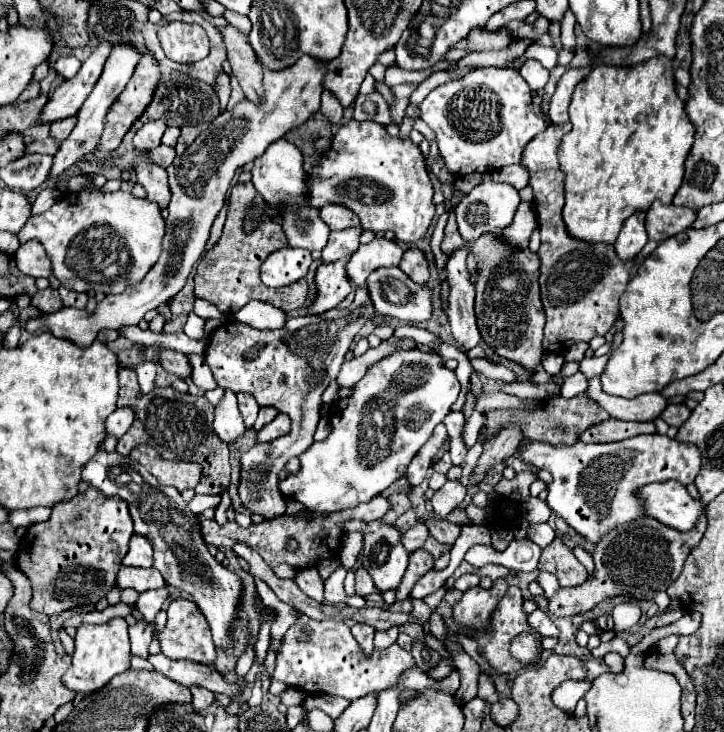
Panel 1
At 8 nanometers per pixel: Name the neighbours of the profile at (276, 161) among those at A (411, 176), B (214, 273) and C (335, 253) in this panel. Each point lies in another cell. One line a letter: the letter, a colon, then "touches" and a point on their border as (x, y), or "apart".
A: touches (309, 195)
B: touches (282, 229)
C: touches (327, 240)

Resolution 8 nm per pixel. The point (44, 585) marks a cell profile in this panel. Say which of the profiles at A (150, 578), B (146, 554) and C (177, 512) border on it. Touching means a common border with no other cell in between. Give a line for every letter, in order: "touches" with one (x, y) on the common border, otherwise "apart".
A: touches (117, 574)
B: touches (127, 549)
C: touches (119, 498)

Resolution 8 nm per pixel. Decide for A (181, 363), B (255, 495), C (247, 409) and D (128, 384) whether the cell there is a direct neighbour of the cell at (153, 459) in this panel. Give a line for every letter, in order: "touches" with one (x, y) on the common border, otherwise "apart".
A: apart
B: apart
C: apart
D: touches (172, 459)

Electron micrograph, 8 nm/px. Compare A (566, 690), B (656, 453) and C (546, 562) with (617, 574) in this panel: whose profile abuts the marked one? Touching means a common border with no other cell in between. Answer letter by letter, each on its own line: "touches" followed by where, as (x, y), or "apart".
A: apart
B: touches (618, 526)
C: touches (574, 586)

